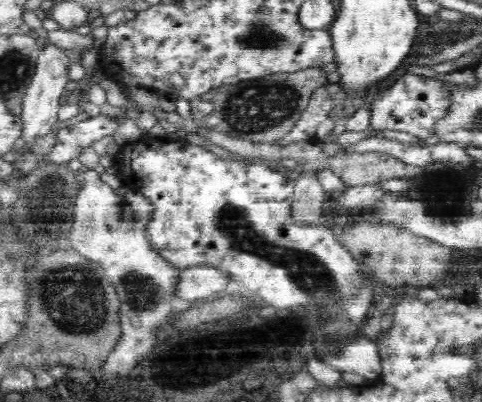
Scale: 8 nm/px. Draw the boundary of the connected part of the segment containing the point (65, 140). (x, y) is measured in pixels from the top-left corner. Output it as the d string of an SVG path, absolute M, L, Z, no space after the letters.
M100 114L57 130L51 136L57 141L57 145L46 162L68 166L73 158L79 158L83 149L91 148L93 141L115 134L117 126L117 117Z

